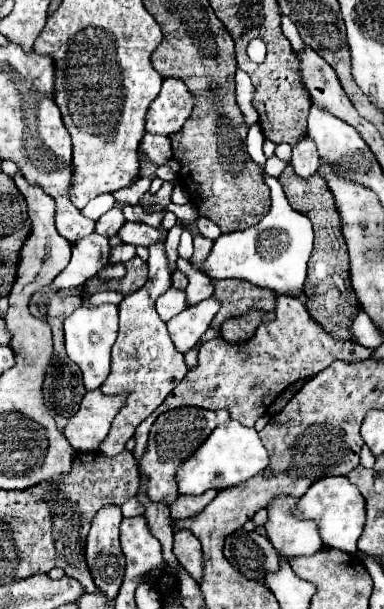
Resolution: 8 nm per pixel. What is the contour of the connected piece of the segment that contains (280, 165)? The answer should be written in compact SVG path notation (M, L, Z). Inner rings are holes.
M273 156L273 158L269 158L269 160L267 160L265 172L267 172L269 176L273 176L273 178L279 178L285 166L287 166L287 162L283 162L283 160L279 160L277 156Z

